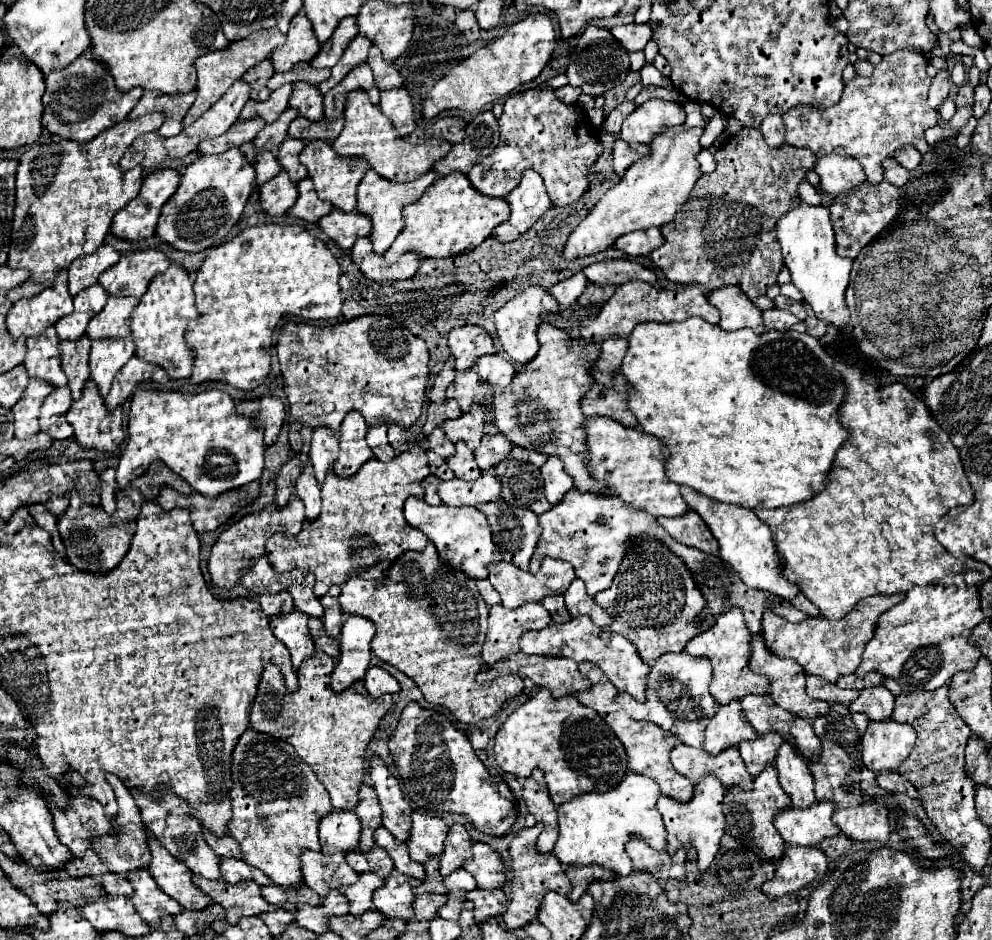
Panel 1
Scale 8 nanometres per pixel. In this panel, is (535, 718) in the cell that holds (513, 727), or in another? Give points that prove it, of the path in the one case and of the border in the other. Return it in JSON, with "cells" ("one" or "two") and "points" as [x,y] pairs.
{"cells":"one","points":[[523,722]]}

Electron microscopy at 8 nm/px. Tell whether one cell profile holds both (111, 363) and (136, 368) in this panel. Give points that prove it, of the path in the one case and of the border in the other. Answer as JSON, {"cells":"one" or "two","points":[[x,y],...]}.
{"cells":"two","points":[[104,397],[108,395],[112,382],[120,368],[125,366],[128,360],[135,355]]}

